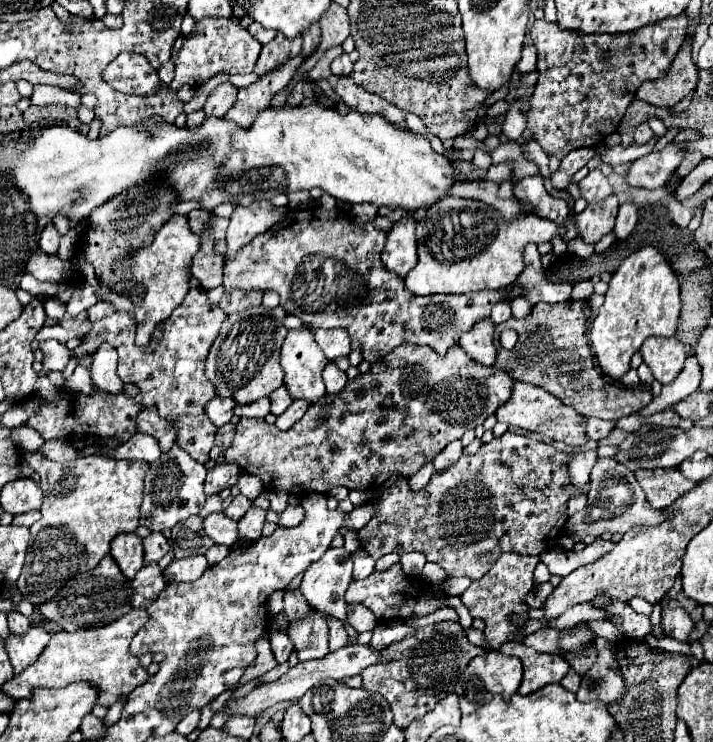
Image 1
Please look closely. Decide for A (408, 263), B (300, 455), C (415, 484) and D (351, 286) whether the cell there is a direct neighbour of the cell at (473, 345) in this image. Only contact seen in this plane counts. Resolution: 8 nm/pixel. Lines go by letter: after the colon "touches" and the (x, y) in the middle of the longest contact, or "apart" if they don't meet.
A: apart
B: touches (473, 358)
C: apart
D: touches (471, 326)

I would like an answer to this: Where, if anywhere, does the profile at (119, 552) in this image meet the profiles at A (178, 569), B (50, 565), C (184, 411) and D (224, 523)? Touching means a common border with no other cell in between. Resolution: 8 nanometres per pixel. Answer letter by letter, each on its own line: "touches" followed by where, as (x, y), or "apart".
A: apart
B: touches (115, 536)
C: apart
D: apart

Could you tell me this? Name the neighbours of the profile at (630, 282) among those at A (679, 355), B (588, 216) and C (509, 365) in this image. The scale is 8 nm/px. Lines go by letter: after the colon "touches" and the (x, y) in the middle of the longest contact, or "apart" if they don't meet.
A: touches (655, 336)
B: apart
C: touches (594, 355)

